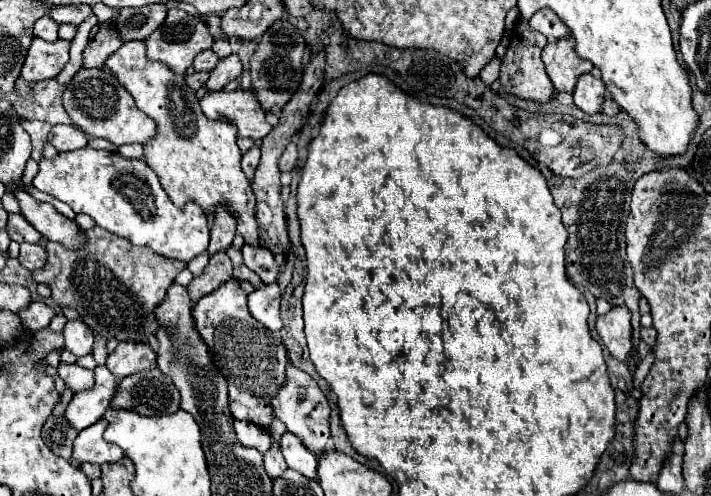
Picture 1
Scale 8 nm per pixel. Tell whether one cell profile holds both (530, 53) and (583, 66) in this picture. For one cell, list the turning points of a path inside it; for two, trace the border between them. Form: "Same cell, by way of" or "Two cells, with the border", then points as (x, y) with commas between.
Two cells, with the border (548, 40), (546, 47), (542, 50), (541, 59), (544, 61), (546, 72), (557, 93)

